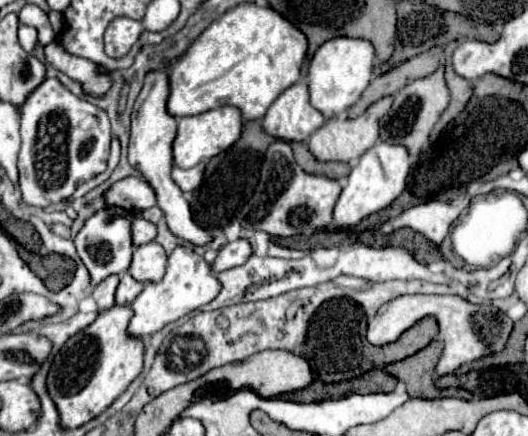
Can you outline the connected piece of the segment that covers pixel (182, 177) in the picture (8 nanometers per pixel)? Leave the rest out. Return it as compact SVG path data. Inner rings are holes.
M199 162L197 166L183 170L183 168L173 168L173 182L183 190L183 192L193 192L195 188L199 188L201 180L203 180L203 170L205 170L205 162Z

